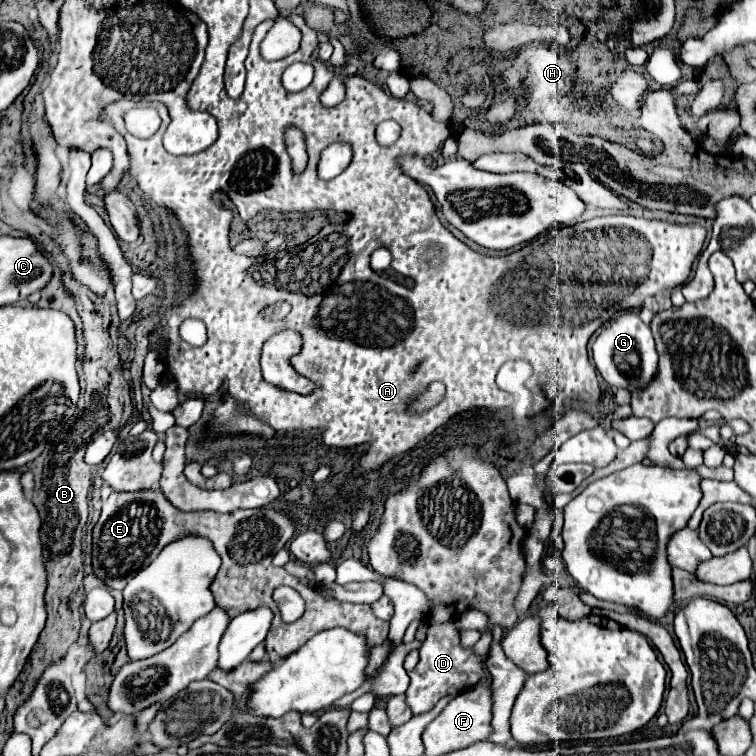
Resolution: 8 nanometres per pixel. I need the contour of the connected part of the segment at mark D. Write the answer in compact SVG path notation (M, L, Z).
M444 623L428 627L426 641L420 647L420 661L408 675L410 687L406 691L406 705L410 707L412 715L422 715L428 713L444 695L462 693L474 687L486 675L486 669L484 659L478 659L472 649L462 649L460 633L454 623Z

